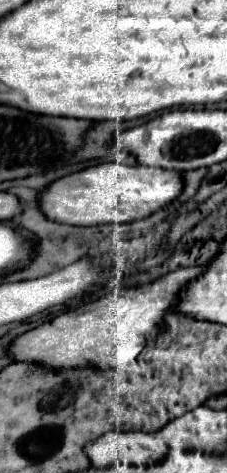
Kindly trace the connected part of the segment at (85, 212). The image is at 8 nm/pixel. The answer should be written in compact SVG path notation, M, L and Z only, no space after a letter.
M101 163L49 183L45 189L39 191L39 209L49 217L49 221L67 225L129 223L149 217L153 211L165 207L181 193L181 189L183 179L177 171Z

